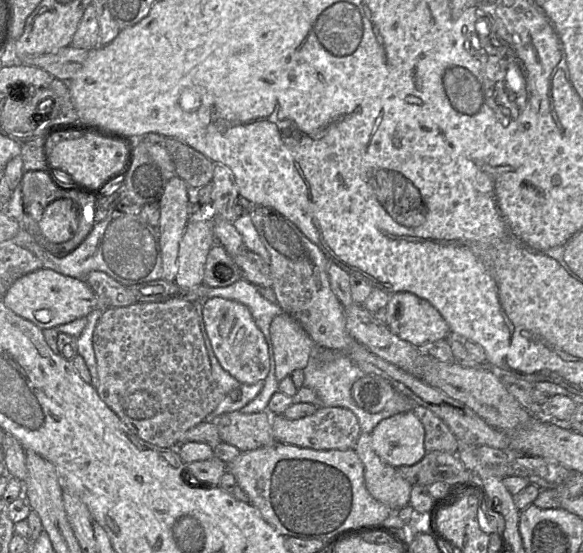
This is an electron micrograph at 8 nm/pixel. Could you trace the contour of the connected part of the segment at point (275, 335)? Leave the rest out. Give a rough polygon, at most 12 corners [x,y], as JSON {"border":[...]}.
{"border":[[289,314],[270,325],[280,382],[309,363],[314,342]]}

